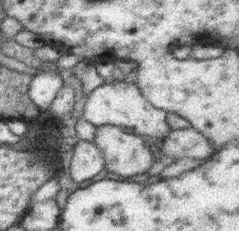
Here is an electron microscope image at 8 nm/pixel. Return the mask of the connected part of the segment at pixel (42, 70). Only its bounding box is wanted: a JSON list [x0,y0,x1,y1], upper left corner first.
[29,65,64,112]

